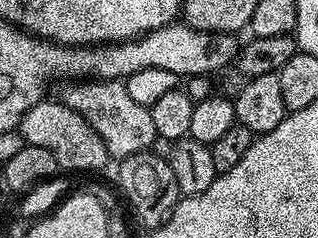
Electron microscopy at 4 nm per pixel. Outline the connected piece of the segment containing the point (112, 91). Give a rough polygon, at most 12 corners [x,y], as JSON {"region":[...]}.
{"region":[[123,80],[67,82],[61,102],[103,138],[111,160],[159,142]]}

